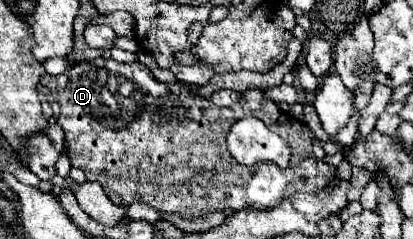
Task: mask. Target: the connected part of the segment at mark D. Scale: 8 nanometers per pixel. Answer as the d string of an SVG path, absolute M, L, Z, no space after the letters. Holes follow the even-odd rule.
M104 57L72 65L70 71L66 69L60 75L42 75L40 83L52 93L52 97L60 105L60 115L56 123L64 129L64 143L72 167L82 169L88 181L98 181L104 187L104 193L110 197L110 201L120 207L144 203L156 211L180 215L192 221L196 217L202 217L210 209L270 209L298 191L318 193L326 189L336 177L336 169L332 165L328 165L326 161L318 161L314 157L308 127L296 121L292 115L280 111L280 107L274 101L264 99L262 91L242 93L240 101L234 107L216 107L210 99L202 99L188 93L186 83L158 83L154 75L138 61L120 63ZM244 109L248 115L264 121L264 125L268 125L270 131L278 133L290 143L292 159L286 169L266 163L244 167L232 159L226 147L226 135L236 117L244 117Z

